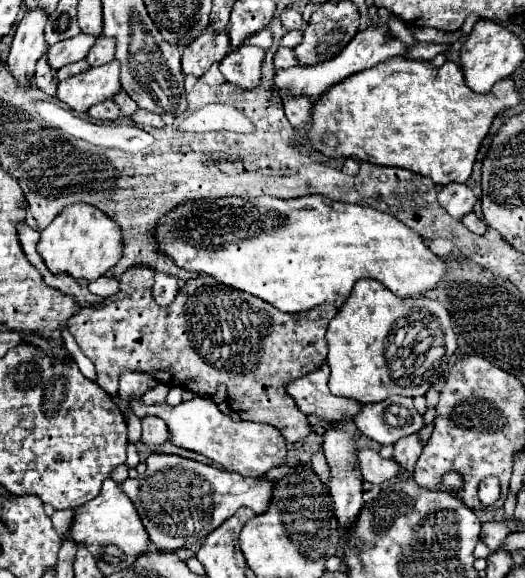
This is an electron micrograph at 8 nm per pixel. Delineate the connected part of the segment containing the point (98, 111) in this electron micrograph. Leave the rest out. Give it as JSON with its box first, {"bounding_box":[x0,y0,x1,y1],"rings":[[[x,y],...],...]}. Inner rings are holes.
{"bounding_box":[88,100,120,122],"rings":[[[104,100],[104,102],[94,104],[94,106],[88,110],[88,116],[92,116],[94,120],[106,122],[106,120],[116,120],[116,118],[120,118],[120,110],[118,110],[118,106],[116,106],[112,100]]]}

